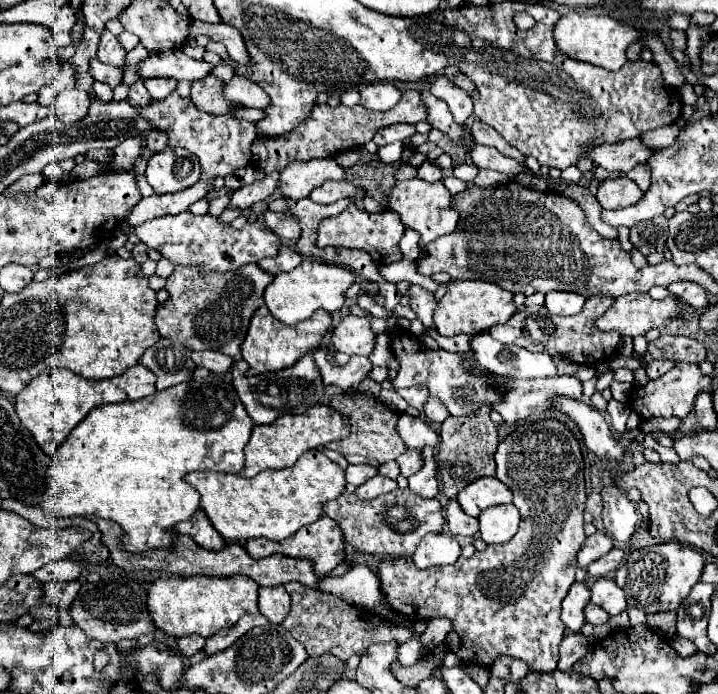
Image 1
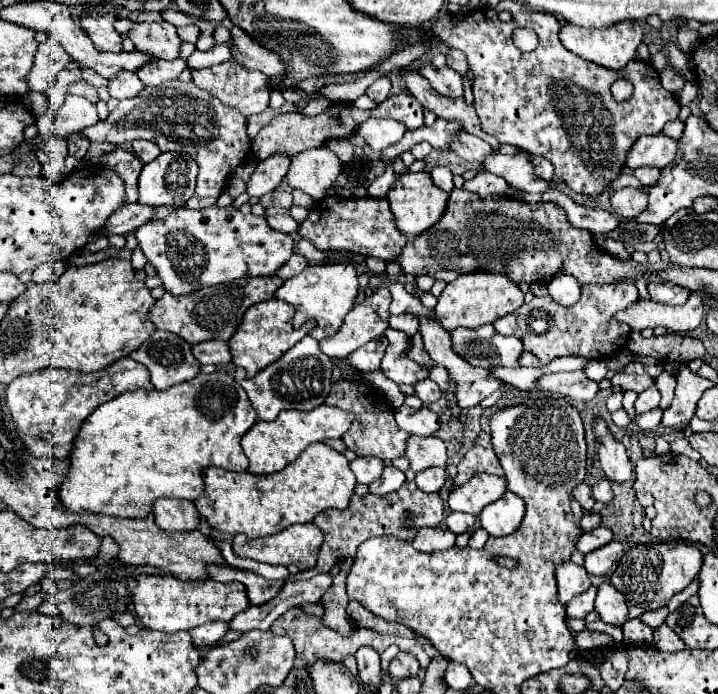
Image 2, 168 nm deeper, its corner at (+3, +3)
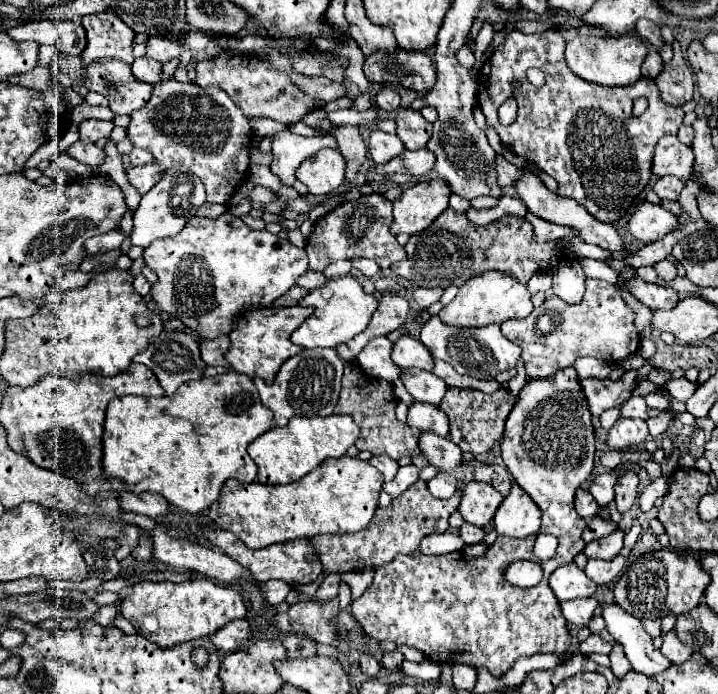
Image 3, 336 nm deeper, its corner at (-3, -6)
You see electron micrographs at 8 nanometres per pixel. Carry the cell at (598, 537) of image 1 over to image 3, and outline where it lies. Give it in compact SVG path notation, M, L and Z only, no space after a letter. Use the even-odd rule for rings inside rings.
M616 528L612 534L600 538L600 540L594 540L590 544L586 544L584 548L584 554L588 558L602 558L602 560L612 560L620 554L624 546L624 532L620 528Z

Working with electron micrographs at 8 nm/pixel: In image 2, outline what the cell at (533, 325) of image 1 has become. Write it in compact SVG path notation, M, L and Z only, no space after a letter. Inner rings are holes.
M620 281L620 283L610 283L610 285L584 285L582 297L572 307L562 307L556 301L552 301L550 297L534 297L530 303L524 303L514 313L500 317L492 325L500 335L514 335L514 337L522 339L524 351L536 355L542 363L550 363L552 359L564 357L564 355L578 355L584 359L598 359L598 357L604 359L622 347L622 339L626 345L626 339L630 335L630 327L618 323L614 319L614 313L620 309L626 309L626 305L632 305L636 299L638 299L638 289L630 281Z

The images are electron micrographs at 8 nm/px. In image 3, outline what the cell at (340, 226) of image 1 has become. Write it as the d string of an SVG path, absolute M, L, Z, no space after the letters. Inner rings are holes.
M378 192L360 196L358 200L342 202L324 218L314 222L314 232L310 234L306 244L310 268L324 270L334 260L352 260L352 258L370 258L382 270L390 268L394 262L406 258L406 250L396 242L396 236L390 232L390 224L392 224L392 202L388 202Z

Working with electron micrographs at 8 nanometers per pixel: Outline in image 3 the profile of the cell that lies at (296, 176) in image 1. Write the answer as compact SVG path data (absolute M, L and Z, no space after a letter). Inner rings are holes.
M320 150L308 158L298 170L296 178L308 188L314 196L326 196L336 192L344 182L346 160L340 150Z

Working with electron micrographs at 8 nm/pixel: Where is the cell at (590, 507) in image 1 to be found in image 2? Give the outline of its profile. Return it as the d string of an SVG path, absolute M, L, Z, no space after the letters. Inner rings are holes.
M582 483L582 485L578 485L576 489L574 489L574 499L582 505L582 509L592 509L594 507L594 503L596 503L596 499L592 497L592 487L590 485L586 485L586 483Z

